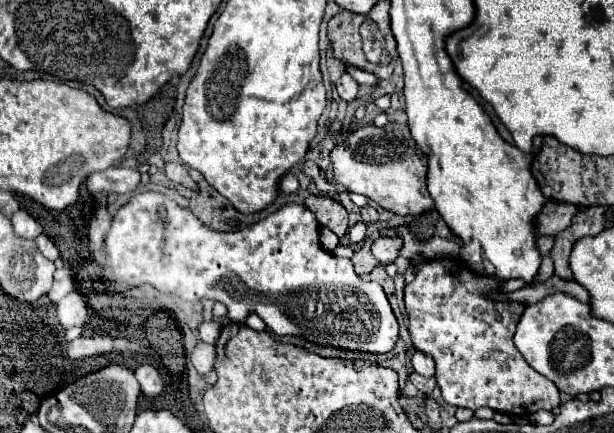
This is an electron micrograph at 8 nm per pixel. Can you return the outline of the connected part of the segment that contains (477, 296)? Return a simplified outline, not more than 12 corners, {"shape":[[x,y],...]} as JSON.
{"shape":[[459,258],[417,264],[409,334],[443,400],[559,406],[513,344],[525,310]]}

